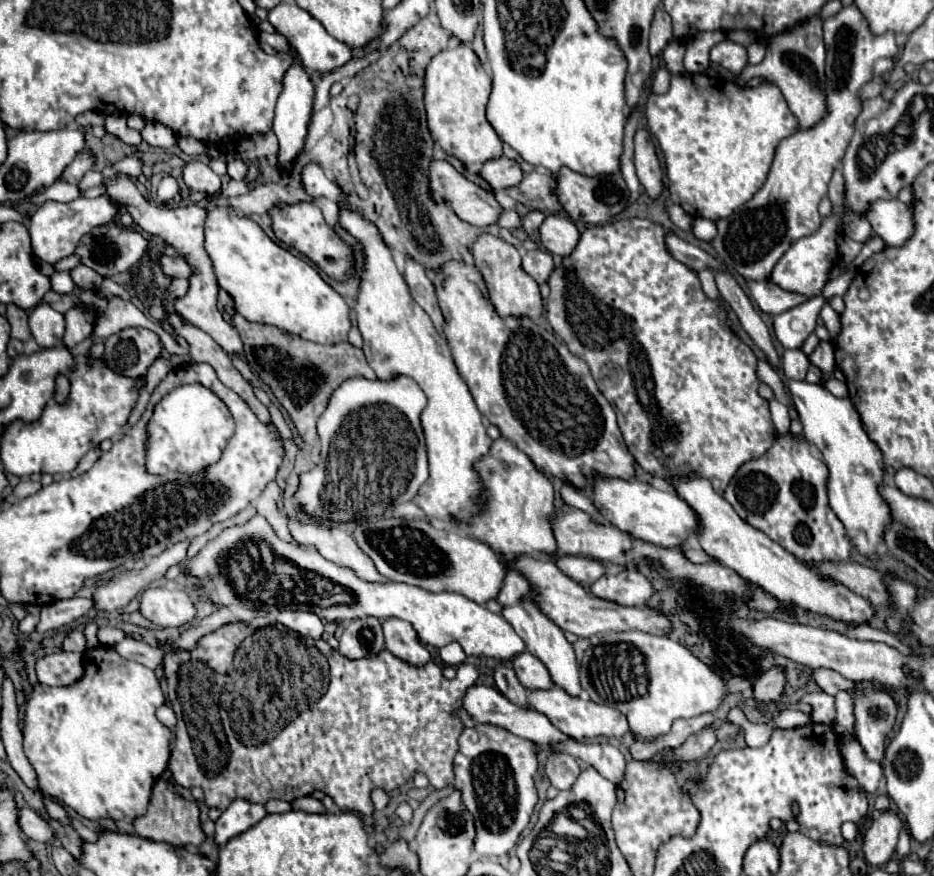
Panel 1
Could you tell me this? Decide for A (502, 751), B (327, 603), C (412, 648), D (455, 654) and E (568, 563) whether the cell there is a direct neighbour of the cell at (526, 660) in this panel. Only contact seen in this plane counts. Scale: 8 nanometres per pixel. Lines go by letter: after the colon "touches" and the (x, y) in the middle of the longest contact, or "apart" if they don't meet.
A: apart
B: touches (518, 654)
C: apart
D: apart
E: apart

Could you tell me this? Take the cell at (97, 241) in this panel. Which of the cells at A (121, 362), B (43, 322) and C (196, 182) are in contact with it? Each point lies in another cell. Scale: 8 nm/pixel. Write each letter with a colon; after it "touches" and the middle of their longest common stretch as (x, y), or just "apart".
A: apart
B: apart
C: apart

